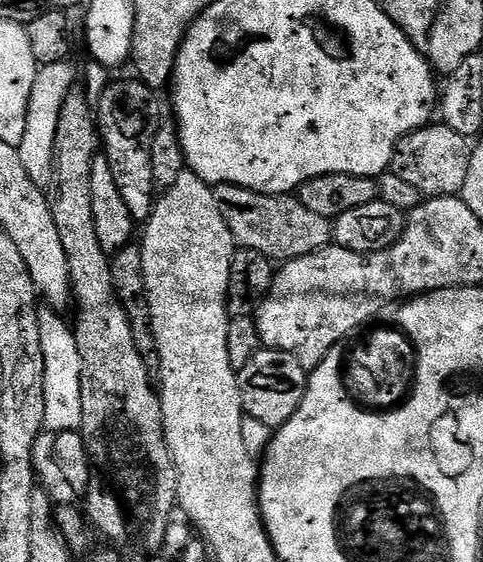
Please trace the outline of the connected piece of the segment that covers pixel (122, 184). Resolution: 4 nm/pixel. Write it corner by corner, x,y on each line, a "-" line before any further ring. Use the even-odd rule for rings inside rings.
138,78
111,82
103,95
97,100
97,123
101,137
101,152
109,162
109,170
113,170
113,179
117,181
117,190
121,190
121,198
125,198
125,206
129,206
129,214
133,214
136,222
146,222
151,218
157,199
153,182
153,162
149,162
149,154
153,146
153,134
157,134
161,117
159,117
159,100
156,89
144,84

